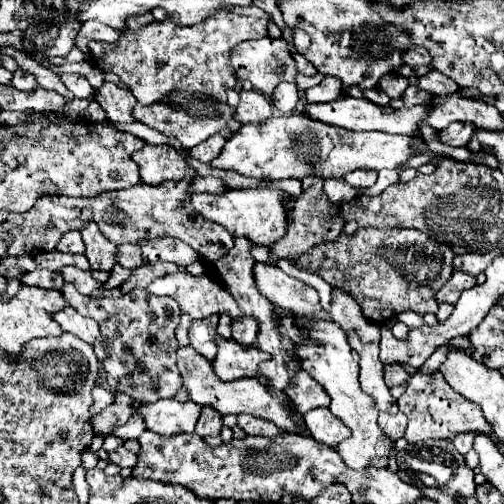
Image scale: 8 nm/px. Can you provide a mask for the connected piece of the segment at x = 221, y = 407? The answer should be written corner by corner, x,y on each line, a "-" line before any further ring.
181,347
177,351
177,367
181,371
181,379
183,379
183,387
189,393
189,399
193,403
199,405
209,405
215,411
219,411
221,415
239,415
239,413
249,413
261,419
267,419
271,423
275,423
279,429
285,429
289,433
303,433
293,417
291,417
291,399
287,399
281,393
269,393
269,389
265,385
261,385
257,379
239,379
239,381
221,381
215,371
211,369
211,361
207,361
201,353
197,353
193,347

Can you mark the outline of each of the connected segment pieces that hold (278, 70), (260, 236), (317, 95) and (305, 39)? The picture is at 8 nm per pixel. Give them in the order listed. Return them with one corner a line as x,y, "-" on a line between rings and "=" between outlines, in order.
263,37
263,39
255,39
255,41
243,41
243,43
233,47
229,63
235,69
237,81
251,81
253,87
267,97
273,93
273,89
279,85
279,81
291,81
293,83
295,75
297,75
297,65
295,65
289,49
287,49
285,39
=
229,189
221,195
209,195
209,193
195,193
191,197
191,203
207,221
215,221
223,225
233,237
247,237
257,245
269,247
271,241
277,241
279,237
287,235
287,201
293,197
279,189
=
325,77
319,85
311,87
305,91
305,99
307,103
327,103
327,101
335,101
337,97
341,97
341,85
337,77
=
294,29
293,42
295,44
297,53
303,54
310,45
310,37
301,29

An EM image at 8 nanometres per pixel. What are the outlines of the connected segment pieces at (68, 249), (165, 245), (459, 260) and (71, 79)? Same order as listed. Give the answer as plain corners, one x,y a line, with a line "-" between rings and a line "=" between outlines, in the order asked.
73,231
73,235
69,235
69,233
63,235
57,249
65,251
65,253
83,253
83,241
81,241
79,231
=
161,237
157,241
143,241
141,249
143,249
143,259
147,263
173,261
179,267
187,267
187,265
201,259
201,255
193,247
187,247
183,241
179,241
175,237
=
485,253
485,255
463,255
463,257
455,255
455,259
453,259
453,267
455,267
457,271
463,271
463,273
475,277
475,275
479,275
479,273
483,273
483,271
487,269
487,265
493,261
495,255
497,255
497,253
=
65,73
65,75
59,75
59,77
61,77
63,85
65,85
75,97
89,97
89,95
93,93
93,87
89,85
89,81
87,81
85,77
81,77
81,75
69,75
69,73

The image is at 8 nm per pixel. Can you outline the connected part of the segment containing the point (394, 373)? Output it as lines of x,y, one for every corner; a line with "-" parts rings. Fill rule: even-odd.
394,364
394,365
384,366
385,382
387,382
390,388
397,385
407,384
408,380
411,377
402,367
399,366
401,365
-
390,366
395,366
395,367
390,367

